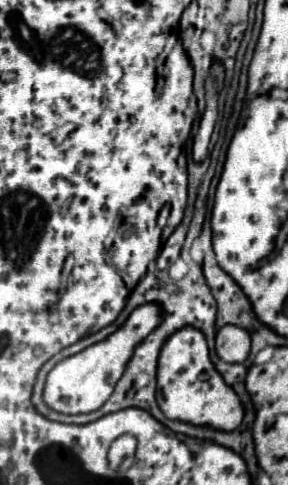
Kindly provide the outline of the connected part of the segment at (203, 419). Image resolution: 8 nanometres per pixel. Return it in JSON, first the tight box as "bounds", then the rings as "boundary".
{"bounds":[158,326,244,430],"boundary":[[[190,326],[172,334],[162,346],[158,358],[158,406],[166,418],[216,430],[236,430],[244,420],[240,398],[210,362],[204,334]]]}

